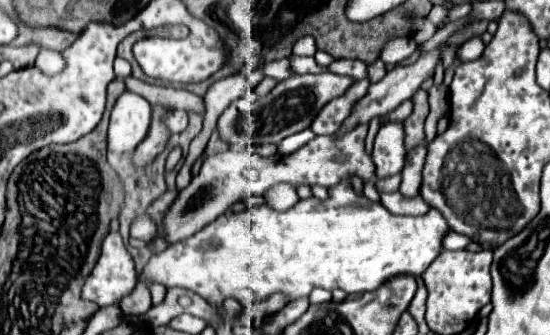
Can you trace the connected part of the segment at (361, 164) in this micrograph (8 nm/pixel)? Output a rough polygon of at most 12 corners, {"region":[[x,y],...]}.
{"region":[[368,124],[288,157],[208,157],[164,217],[182,241],[276,183],[374,179]]}

